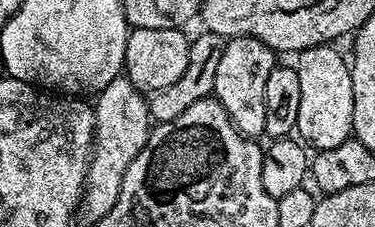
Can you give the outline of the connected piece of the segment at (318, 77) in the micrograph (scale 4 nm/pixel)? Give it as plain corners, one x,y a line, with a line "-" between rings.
336,44
307,47
296,54
295,68
299,75
299,119
296,136
314,150
339,147
350,140
353,131
355,95
351,91
350,62
337,50

